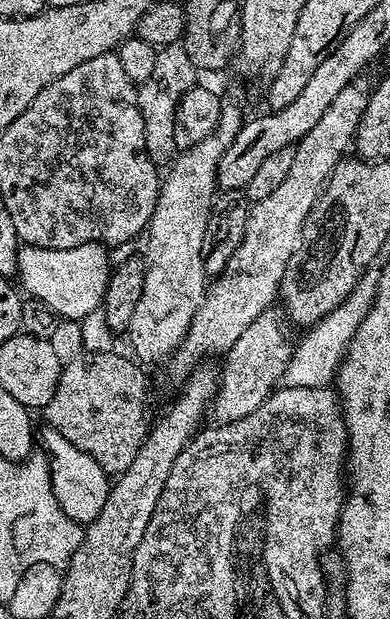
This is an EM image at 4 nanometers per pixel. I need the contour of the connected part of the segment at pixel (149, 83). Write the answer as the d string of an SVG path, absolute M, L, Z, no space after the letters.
M179 43L158 48L155 56L157 62L153 64L152 75L137 87L141 117L145 121L145 145L143 147L153 162L157 165L167 165L174 160L180 150L173 137L177 105L183 94L191 87L196 86L197 72L193 61L189 61L189 53L185 53L185 49Z

